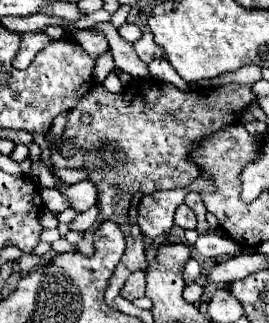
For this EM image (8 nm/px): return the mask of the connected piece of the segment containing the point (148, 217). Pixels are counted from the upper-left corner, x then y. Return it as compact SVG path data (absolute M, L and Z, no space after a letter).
M198 176L188 188L182 190L162 190L162 192L152 192L142 196L138 204L138 226L144 236L156 238L174 226L174 212L182 204L184 196L188 192L202 192L202 190L212 190L212 182L204 176Z

